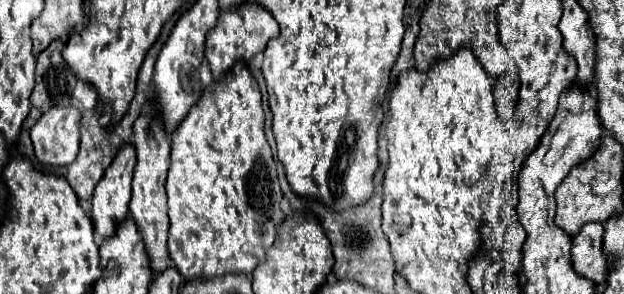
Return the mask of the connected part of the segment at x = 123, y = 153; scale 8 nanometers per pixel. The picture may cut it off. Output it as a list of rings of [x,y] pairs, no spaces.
[[[131,143],[123,145],[117,151],[117,157],[101,177],[93,195],[93,223],[95,229],[109,237],[119,221],[129,215],[129,199],[131,199],[131,179],[133,169],[137,165],[135,147]]]

